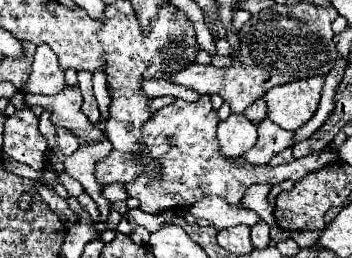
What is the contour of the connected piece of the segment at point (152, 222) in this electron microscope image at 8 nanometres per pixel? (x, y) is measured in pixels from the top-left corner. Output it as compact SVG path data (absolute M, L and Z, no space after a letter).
M129 209L129 215L133 218L135 223L143 226L150 233L154 233L161 229L165 221L176 216L174 210L167 210L159 214L148 214L138 209Z

